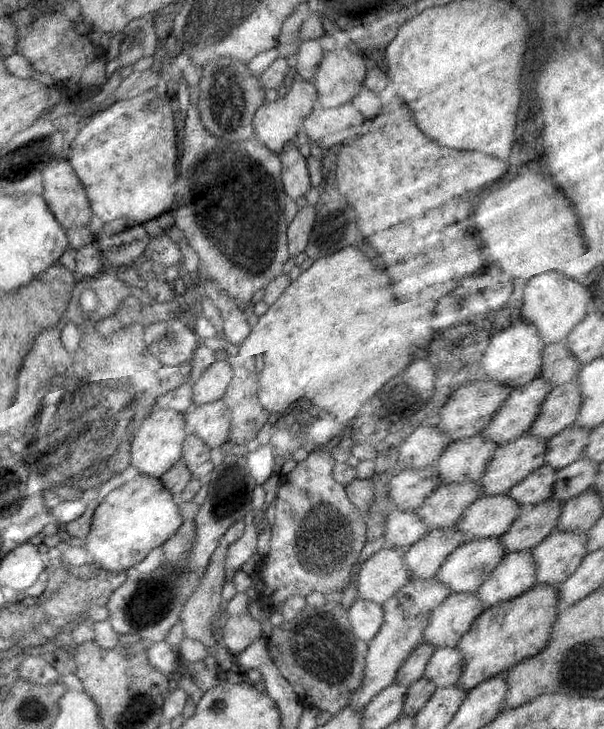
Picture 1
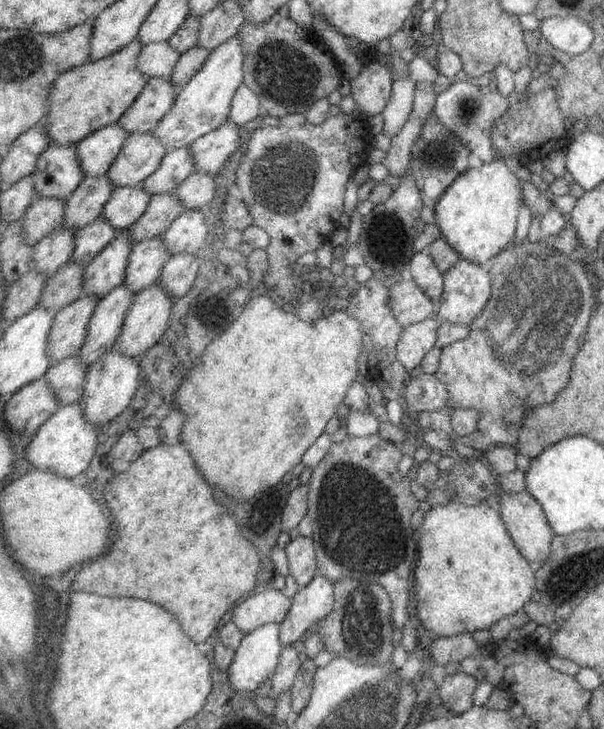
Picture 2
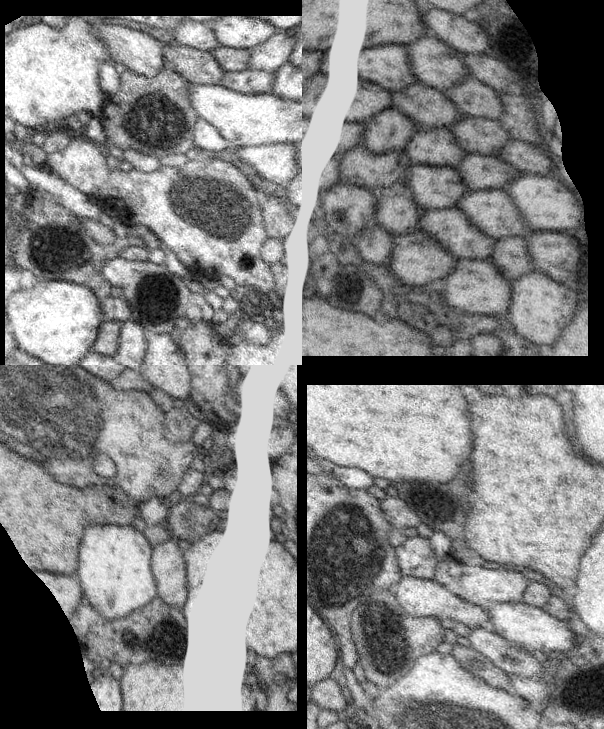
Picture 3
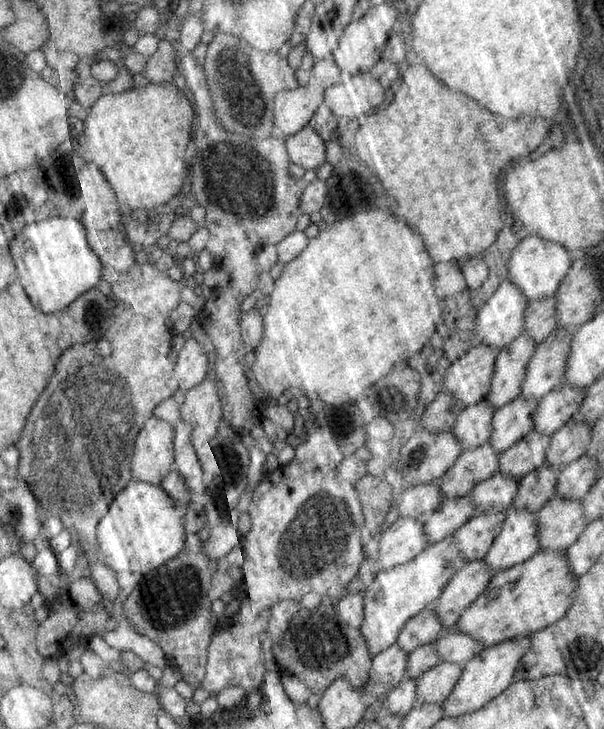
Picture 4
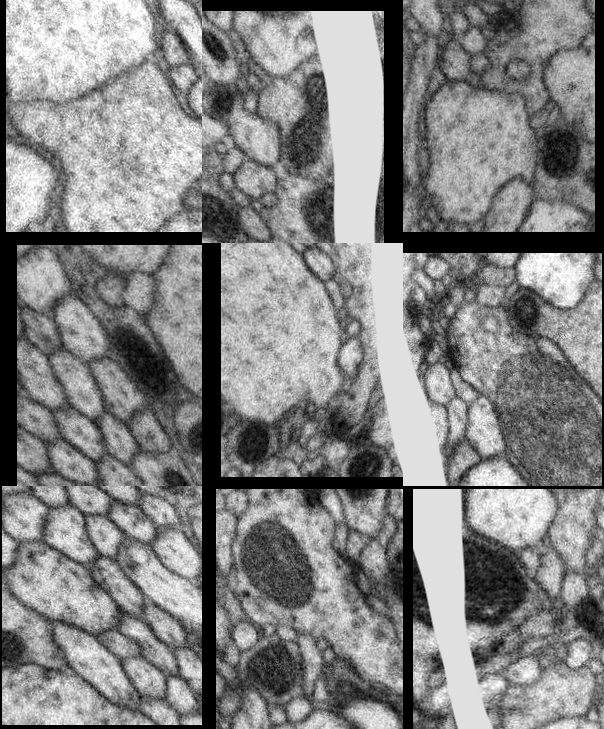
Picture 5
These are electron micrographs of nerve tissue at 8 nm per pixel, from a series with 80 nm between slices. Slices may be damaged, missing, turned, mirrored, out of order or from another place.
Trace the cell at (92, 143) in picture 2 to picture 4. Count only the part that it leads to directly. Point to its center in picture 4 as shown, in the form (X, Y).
(519, 540)

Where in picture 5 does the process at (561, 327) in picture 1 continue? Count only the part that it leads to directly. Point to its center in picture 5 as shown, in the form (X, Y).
(37, 280)

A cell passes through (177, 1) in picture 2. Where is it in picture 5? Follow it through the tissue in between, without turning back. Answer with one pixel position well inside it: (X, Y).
(148, 680)

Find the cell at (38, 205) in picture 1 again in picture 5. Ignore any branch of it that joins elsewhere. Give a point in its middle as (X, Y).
(557, 262)

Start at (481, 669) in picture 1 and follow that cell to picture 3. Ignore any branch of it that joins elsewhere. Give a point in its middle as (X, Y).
(372, 12)

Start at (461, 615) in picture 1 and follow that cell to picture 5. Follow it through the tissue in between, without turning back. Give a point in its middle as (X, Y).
(105, 571)

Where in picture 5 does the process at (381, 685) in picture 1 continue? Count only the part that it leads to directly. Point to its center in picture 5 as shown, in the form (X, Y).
(185, 599)

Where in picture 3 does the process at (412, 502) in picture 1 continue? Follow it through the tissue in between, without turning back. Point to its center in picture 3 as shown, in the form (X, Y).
(346, 210)

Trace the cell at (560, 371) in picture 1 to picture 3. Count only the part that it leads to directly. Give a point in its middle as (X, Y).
(511, 254)

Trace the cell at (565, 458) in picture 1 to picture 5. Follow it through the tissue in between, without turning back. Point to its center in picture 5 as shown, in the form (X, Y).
(31, 415)

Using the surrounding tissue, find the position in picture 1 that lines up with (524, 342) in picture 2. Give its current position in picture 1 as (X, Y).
(100, 394)

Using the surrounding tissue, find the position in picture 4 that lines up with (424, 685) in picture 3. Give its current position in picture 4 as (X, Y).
(250, 28)

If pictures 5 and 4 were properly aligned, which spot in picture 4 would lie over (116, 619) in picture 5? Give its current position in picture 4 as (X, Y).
(477, 619)

